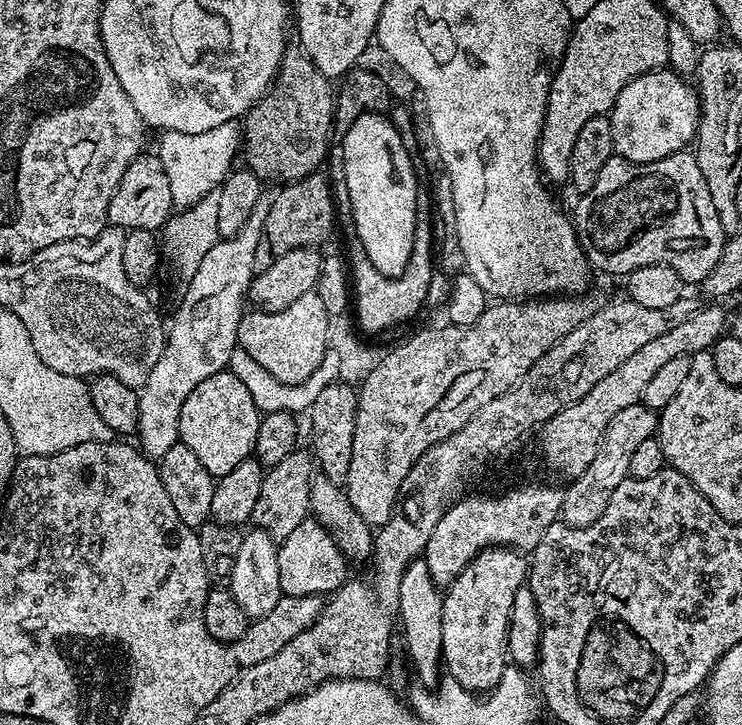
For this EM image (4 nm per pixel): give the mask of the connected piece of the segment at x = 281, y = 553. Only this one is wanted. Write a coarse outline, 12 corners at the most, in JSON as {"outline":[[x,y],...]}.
{"outline":[[314,518],[279,541],[286,596],[324,596],[344,583],[346,561]]}

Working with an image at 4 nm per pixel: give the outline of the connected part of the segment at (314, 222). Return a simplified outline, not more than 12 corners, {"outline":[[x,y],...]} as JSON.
{"outline":[[327,175],[285,183],[272,196],[254,273],[334,232]]}

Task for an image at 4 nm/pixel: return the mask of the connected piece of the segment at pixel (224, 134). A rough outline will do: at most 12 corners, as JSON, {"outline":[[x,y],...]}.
{"outline":[[237,121],[161,131],[177,209],[217,191],[242,148]]}

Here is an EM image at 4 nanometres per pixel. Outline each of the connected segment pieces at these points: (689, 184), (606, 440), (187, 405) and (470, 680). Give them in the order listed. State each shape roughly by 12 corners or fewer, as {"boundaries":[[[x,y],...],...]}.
{"boundaries":[[[691,151],[613,154],[574,212],[593,269],[699,285],[726,241]],[[643,402],[610,418],[598,454],[563,489],[563,523],[602,518],[634,449],[658,432]],[[227,370],[182,402],[179,443],[212,477],[255,453],[261,415]],[[479,552],[443,593],[442,661],[487,694],[529,561]]]}

